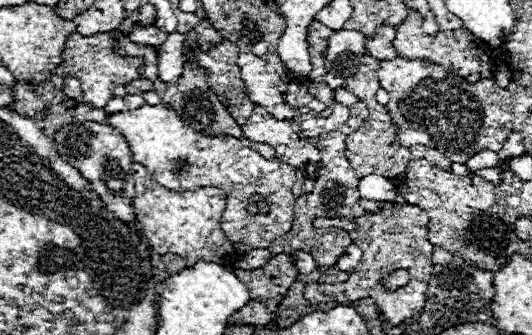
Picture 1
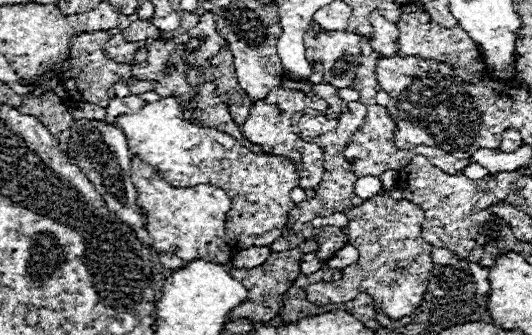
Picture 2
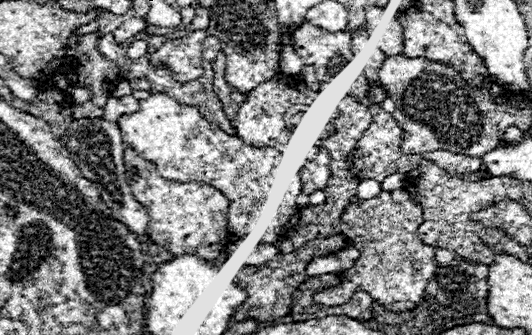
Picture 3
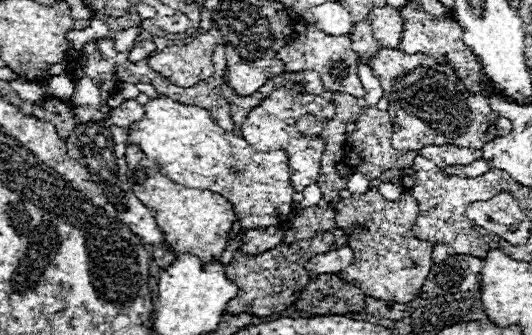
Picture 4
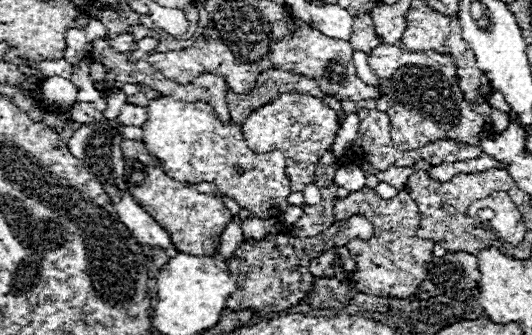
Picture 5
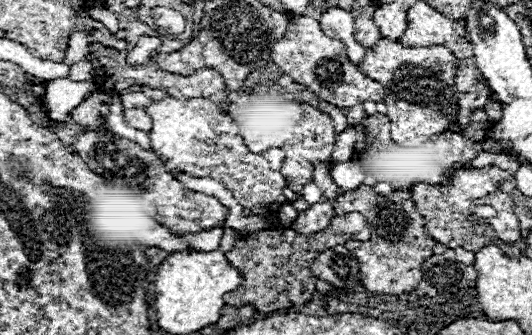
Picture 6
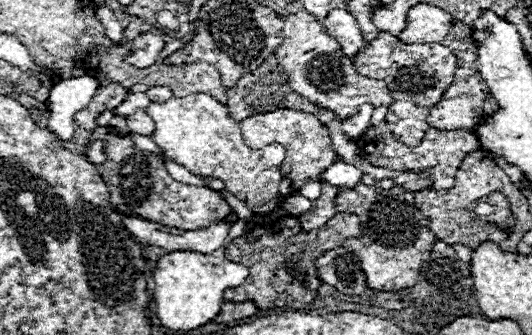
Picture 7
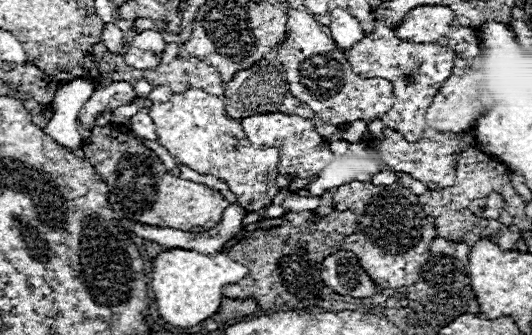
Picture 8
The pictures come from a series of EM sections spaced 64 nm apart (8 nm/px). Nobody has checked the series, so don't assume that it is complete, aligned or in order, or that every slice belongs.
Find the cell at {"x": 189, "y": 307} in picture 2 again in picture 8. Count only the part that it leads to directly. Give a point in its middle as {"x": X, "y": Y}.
{"x": 189, "y": 287}

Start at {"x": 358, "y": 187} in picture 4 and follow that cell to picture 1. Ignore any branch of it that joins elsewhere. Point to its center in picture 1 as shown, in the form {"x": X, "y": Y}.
{"x": 373, "y": 187}

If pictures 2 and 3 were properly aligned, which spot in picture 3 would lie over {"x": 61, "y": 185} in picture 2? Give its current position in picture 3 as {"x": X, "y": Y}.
{"x": 56, "y": 182}

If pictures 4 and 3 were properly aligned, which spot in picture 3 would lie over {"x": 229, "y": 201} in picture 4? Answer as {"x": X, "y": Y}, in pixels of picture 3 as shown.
{"x": 224, "y": 198}

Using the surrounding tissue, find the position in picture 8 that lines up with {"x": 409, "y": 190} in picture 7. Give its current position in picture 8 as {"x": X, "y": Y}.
{"x": 409, "y": 190}

